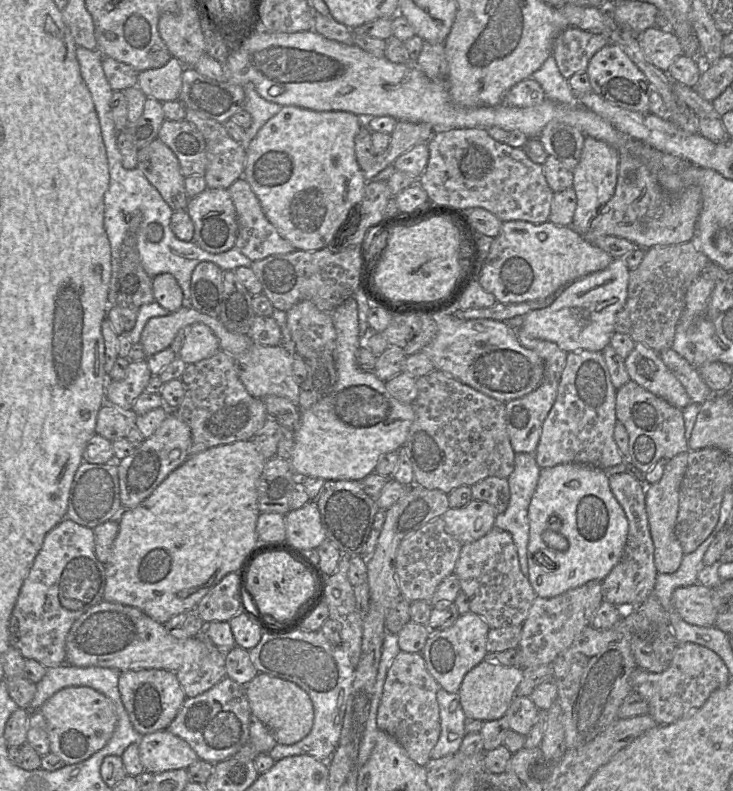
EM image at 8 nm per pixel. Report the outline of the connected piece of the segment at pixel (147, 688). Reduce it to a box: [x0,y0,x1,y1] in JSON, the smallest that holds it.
[119,669,187,735]

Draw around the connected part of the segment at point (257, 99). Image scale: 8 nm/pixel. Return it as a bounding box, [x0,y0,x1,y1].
[242,84,282,147]

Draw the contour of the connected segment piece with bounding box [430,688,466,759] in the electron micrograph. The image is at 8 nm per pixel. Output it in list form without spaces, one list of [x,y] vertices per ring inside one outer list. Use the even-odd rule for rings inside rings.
[[[439,688],[436,694],[440,715],[440,735],[434,748],[430,752],[431,759],[438,759],[459,751],[465,736],[464,721],[466,716],[461,705],[454,711],[449,710],[452,702],[460,701],[458,693],[449,693]]]

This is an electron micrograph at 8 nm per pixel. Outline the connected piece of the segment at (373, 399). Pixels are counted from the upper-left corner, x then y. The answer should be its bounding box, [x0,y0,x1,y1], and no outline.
[289,298,415,481]

